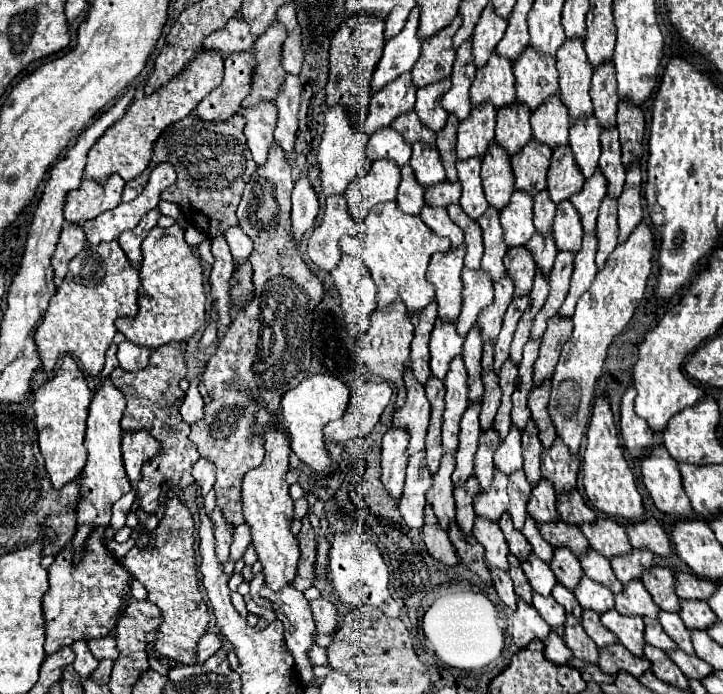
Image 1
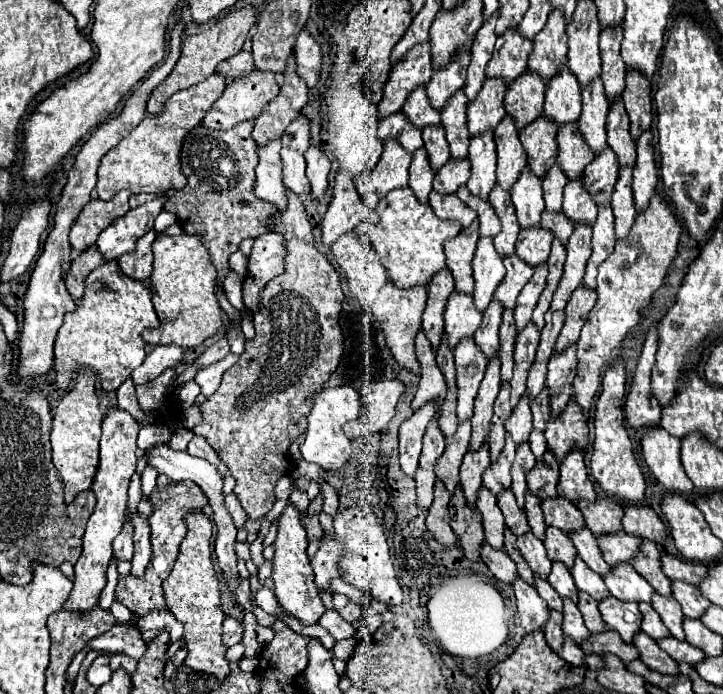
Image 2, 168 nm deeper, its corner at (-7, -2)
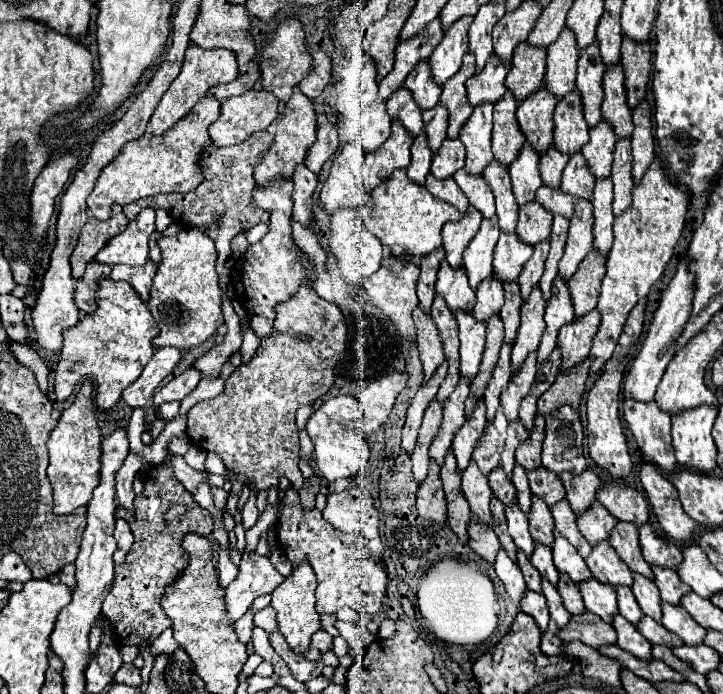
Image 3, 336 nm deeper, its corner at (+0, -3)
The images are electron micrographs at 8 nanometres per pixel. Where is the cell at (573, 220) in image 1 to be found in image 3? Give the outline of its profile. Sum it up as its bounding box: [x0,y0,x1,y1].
[561,152,595,198]

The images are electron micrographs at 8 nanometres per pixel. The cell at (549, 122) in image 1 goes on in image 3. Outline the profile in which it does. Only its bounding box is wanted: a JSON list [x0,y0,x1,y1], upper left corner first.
[545,28,579,98]

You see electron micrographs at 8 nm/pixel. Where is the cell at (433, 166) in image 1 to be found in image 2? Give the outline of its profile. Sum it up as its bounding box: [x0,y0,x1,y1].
[422,125,450,171]

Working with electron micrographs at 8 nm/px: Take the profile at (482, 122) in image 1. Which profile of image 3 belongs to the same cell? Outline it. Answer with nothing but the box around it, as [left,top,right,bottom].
[467,56,511,106]

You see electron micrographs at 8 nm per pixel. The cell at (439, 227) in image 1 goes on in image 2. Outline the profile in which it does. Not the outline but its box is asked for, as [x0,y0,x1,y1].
[430,191,476,227]

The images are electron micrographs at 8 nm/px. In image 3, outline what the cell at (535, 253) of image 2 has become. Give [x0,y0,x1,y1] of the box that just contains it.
[517,200,553,246]

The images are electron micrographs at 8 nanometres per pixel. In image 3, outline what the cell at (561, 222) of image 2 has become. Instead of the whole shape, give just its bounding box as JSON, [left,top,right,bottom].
[535,186,573,218]

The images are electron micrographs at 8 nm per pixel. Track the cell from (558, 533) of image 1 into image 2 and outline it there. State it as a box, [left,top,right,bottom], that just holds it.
[540,497,586,535]

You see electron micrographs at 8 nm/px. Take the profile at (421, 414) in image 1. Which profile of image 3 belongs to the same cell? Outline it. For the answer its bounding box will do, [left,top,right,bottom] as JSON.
[413,306,445,380]

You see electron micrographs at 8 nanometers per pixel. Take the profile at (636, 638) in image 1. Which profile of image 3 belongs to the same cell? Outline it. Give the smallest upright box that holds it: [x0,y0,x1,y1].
[579,580,617,622]

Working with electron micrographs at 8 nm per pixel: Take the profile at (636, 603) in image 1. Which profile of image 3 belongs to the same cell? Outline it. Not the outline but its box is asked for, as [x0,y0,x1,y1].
[585,540,633,586]

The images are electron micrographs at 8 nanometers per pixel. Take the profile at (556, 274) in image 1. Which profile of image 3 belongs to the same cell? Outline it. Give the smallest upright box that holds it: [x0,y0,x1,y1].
[559,200,593,280]

